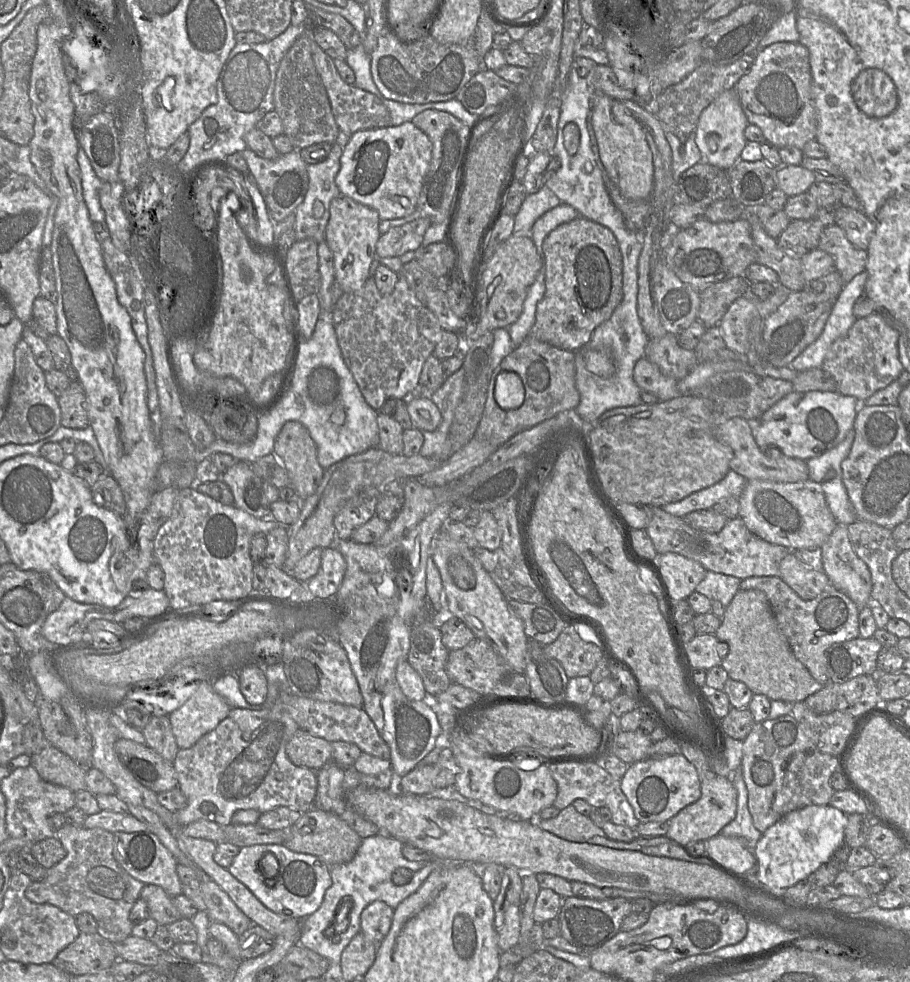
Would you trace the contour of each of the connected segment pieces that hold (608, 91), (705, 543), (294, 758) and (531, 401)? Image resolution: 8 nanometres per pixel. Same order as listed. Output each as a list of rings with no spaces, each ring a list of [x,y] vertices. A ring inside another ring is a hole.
[[[595,65],[585,78],[591,89],[591,111],[593,108],[593,92],[601,92],[620,101],[637,100],[635,92],[619,83],[614,70],[609,65]]]
[[[653,507],[653,516],[645,529],[659,555],[678,553],[697,561],[706,570],[737,577],[780,577],[779,564],[791,550],[785,546],[765,541],[753,534],[740,517],[728,519],[717,533],[709,533],[687,524],[683,518],[671,515],[661,507]]]
[[[299,729],[287,743],[286,754],[295,765],[317,771],[333,760],[331,743]]]
[[[527,336],[522,344],[507,355],[493,370],[484,410],[473,438],[499,447],[515,434],[551,419],[563,411],[575,409],[580,402],[575,375],[575,352],[557,348]],[[502,372],[515,372],[522,380],[525,399],[517,409],[504,410],[495,401],[495,383]]]

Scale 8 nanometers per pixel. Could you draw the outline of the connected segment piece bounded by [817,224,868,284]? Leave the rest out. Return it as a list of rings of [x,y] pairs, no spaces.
[[[836,224],[825,226],[817,249],[823,250],[833,257],[834,270],[839,272],[844,284],[866,270],[867,251],[856,248],[846,237],[845,232]]]

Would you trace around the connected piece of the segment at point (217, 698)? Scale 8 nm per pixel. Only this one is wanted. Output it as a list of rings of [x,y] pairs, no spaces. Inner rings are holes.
[[[203,681],[190,698],[168,715],[178,747],[193,746],[228,717],[230,710],[226,700],[215,692],[213,683]]]

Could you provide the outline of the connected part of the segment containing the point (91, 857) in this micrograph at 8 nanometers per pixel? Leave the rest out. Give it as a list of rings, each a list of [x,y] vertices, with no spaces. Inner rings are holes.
[[[65,823],[55,836],[67,854],[48,869],[45,880],[30,884],[26,897],[37,904],[53,905],[73,917],[89,913],[97,923],[97,933],[113,944],[120,943],[131,935],[134,924],[130,912],[145,884],[133,878],[115,859],[113,833]]]

